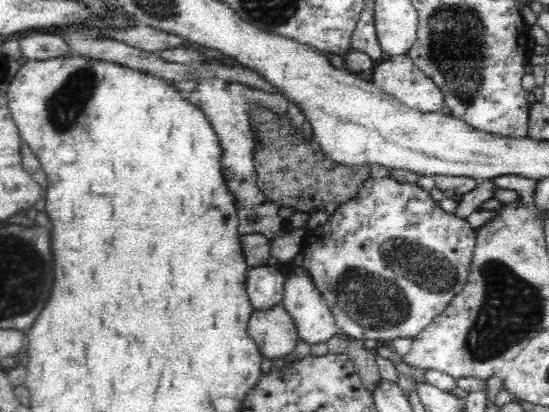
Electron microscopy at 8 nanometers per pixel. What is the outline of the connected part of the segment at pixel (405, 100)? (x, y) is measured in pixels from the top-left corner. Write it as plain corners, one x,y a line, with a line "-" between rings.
407,55
387,56
381,63
375,64
372,81
385,94
399,99
405,106
419,112
440,111
444,98
437,85
425,73
407,58

